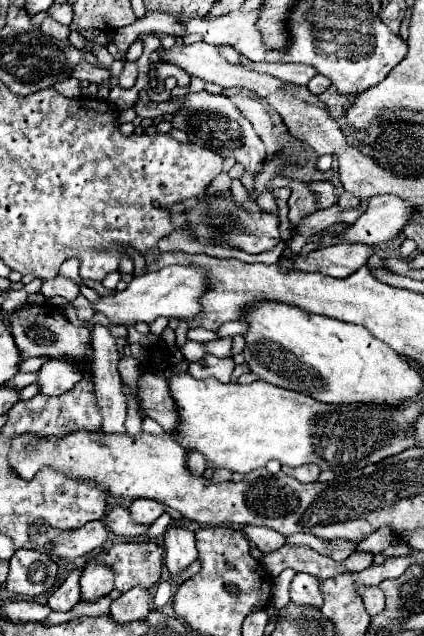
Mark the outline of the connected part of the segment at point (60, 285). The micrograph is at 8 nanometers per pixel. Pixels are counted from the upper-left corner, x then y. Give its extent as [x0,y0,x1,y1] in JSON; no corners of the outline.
[41,276,79,300]

